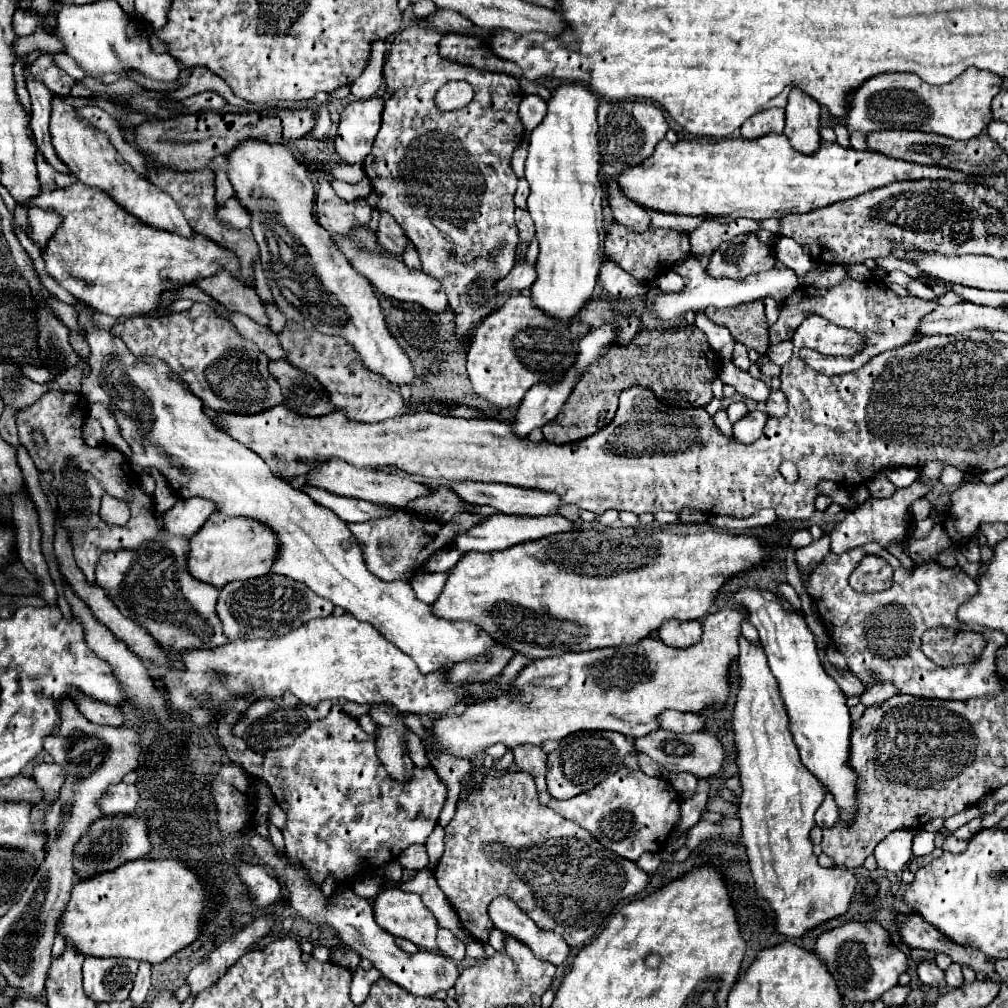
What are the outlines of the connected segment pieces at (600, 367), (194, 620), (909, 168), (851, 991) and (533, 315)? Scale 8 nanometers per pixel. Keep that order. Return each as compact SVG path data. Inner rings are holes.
M677 326L677 330L639 330L637 336L621 346L611 346L607 358L599 358L587 368L587 374L579 378L575 390L569 394L563 410L555 420L543 426L547 442L569 444L583 440L603 426L607 426L617 410L617 398L631 386L649 388L655 398L673 408L703 408L713 400L711 382L717 376L715 352L691 352L689 342L683 336L705 336L697 326Z
M159 530L151 542L143 542L139 550L107 552L99 558L95 580L103 586L115 606L131 620L143 622L143 628L157 638L165 650L209 650L229 642L221 630L215 604L219 590L203 584L187 570L189 538L179 538ZM179 622L179 624L175 624Z
M767 134L757 140L679 140L677 144L663 140L647 162L633 166L627 172L623 170L615 182L621 192L629 200L635 200L641 208L667 214L709 216L719 222L729 222L739 216L765 220L783 218L787 214L805 214L891 182L921 178L951 178L955 182L963 182L971 176L939 166L895 160L871 150L847 150L837 142L821 142L815 154L803 156L797 150L791 150L785 134Z
M847 922L835 930L823 932L817 938L817 956L835 976L837 988L845 1002L875 1002L883 992L897 984L897 978L907 970L907 956L889 942L889 932L877 922Z
M519 294L511 296L501 308L491 312L475 330L469 352L467 352L467 372L473 384L473 390L501 406L519 406L525 392L539 382L555 384L563 380L563 374L575 364L579 354L579 340L587 332L577 324L565 324Z

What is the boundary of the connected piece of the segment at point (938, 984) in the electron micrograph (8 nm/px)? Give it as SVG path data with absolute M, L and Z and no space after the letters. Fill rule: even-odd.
M921 960L917 966L917 976L923 984L927 986L935 986L939 990L945 990L945 976L943 970L939 970L939 966L933 960Z

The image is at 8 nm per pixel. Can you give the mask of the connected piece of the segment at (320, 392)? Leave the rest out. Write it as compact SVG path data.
M271 360L271 374L281 384L285 396L285 406L295 408L301 416L325 416L335 412L335 406L329 404L329 394L323 390L319 380L285 360Z

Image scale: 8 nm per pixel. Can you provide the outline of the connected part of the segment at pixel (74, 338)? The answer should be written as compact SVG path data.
M71 330L70 344L81 360L86 360L90 354L90 348L84 338L74 330Z

